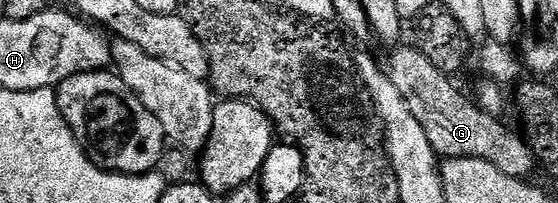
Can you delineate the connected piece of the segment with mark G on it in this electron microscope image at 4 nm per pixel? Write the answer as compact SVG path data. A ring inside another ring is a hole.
M418 49L411 50L394 52L389 57L388 63L386 62L386 70L390 81L394 81L398 93L402 93L406 105L410 105L410 113L414 113L414 117L418 117L418 125L422 125L422 129L426 129L426 137L430 137L430 145L435 149L437 156L444 159L481 159L482 161L490 161L490 165L502 169L507 175L531 176L531 171L537 170L538 164L536 158L532 155L532 150L524 142L523 134L516 132L515 135L503 123L503 118L482 110L479 102L472 100L471 103L448 80L451 78L445 72L436 68L434 61L430 61L430 57L426 57Z

